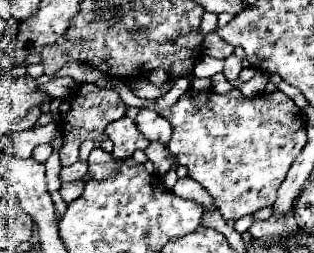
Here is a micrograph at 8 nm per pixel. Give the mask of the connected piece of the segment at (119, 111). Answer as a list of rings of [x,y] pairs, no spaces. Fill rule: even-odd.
[[[84,83],[84,85],[74,93],[74,97],[70,99],[70,103],[72,103],[72,109],[70,109],[70,113],[66,115],[66,119],[64,119],[64,123],[62,123],[64,145],[62,145],[60,157],[62,157],[62,165],[64,165],[64,167],[68,167],[68,165],[72,165],[72,163],[78,161],[78,149],[80,149],[82,141],[86,141],[86,139],[92,139],[92,141],[106,141],[106,139],[108,139],[106,133],[104,133],[106,125],[112,123],[112,121],[116,121],[116,119],[120,119],[120,117],[124,117],[126,109],[128,109],[128,107],[122,103],[120,95],[118,95],[116,91],[112,91],[112,89],[100,89],[100,87],[92,85],[92,83]]]

